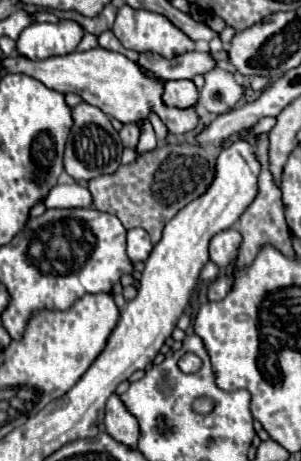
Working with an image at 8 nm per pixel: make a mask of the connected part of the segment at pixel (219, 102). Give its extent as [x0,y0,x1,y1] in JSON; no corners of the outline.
[199,68,245,114]

